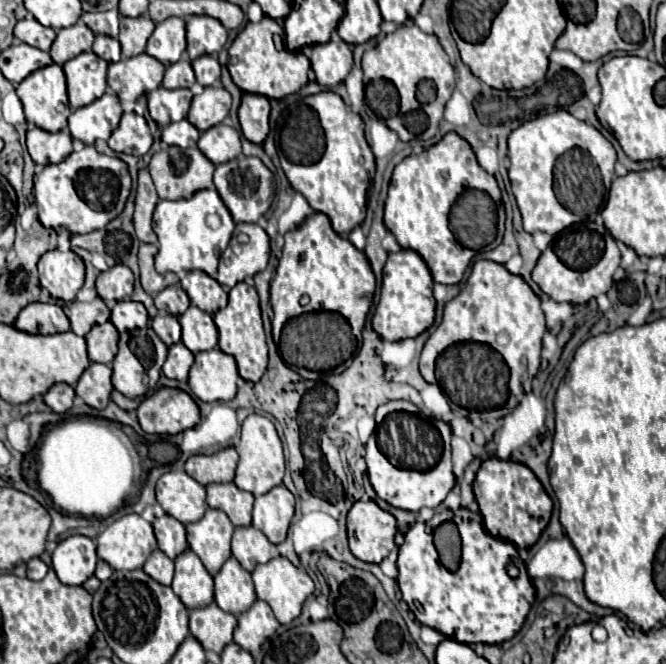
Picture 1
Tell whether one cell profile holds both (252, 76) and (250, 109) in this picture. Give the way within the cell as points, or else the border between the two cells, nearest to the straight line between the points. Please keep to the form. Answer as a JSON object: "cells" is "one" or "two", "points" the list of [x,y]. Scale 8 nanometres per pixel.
{"cells":"two","points":[[243,93],[253,93],[256,95],[261,95],[267,97],[269,100]]}

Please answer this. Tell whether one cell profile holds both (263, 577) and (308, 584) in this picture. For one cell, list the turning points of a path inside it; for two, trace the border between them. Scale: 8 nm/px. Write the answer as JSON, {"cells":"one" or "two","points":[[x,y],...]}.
{"cells":"one","points":[[264,574],[297,587]]}

